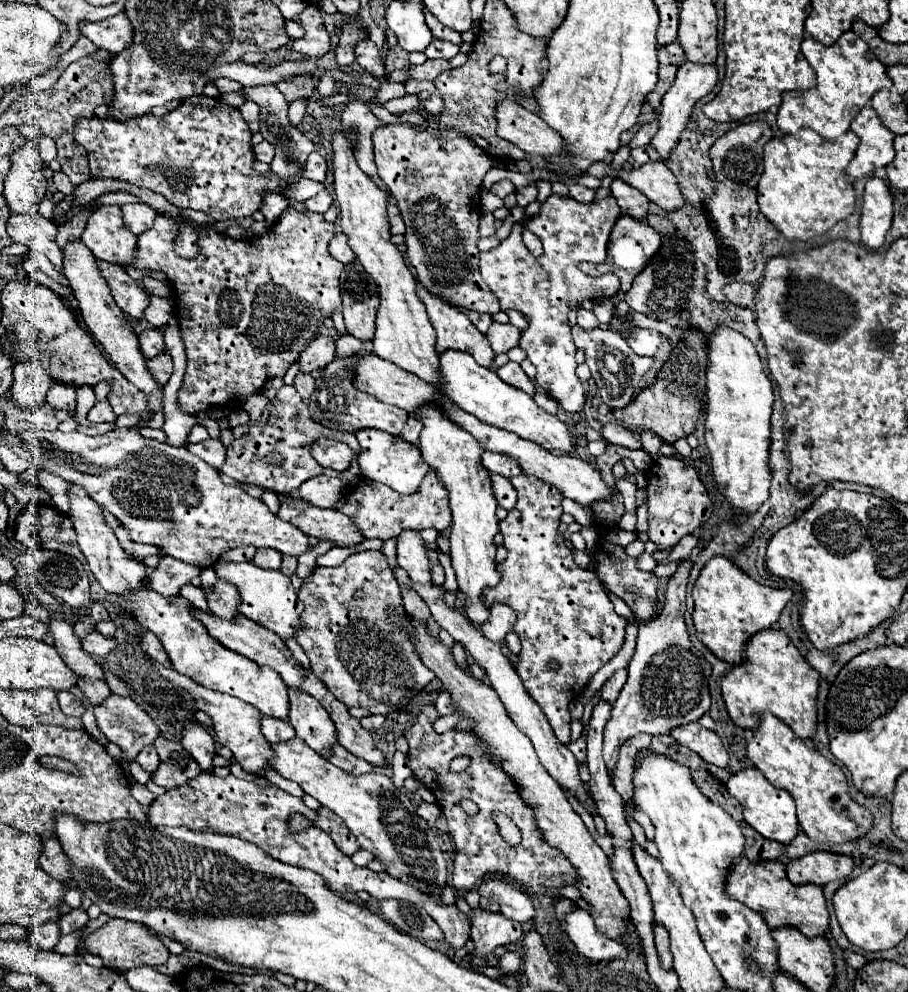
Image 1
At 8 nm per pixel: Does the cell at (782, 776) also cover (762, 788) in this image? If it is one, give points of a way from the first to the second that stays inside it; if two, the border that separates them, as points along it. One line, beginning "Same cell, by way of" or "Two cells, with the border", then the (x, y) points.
Two cells, with the border (752, 767), (758, 768), (776, 787), (784, 788), (793, 796), (793, 800), (796, 802), (796, 815), (800, 830)

